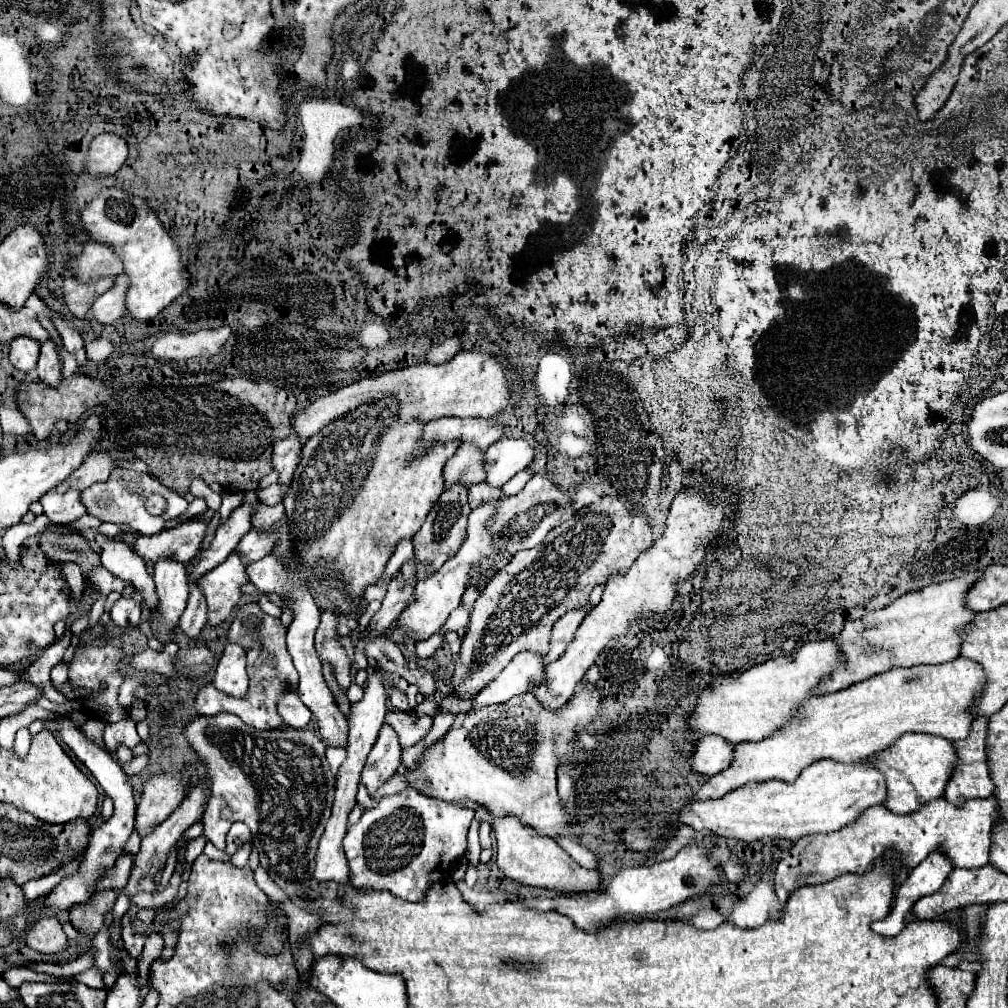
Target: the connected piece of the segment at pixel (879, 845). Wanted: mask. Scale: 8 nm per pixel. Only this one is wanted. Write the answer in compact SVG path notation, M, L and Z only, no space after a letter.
M943 797L929 801L919 811L909 815L895 815L883 805L865 809L851 825L819 835L805 835L777 863L775 891L781 903L787 901L791 891L805 885L821 885L845 873L867 873L875 859L883 857L887 849L895 849L907 869L915 869L929 853L941 851L953 867L975 869L987 865L991 825L995 823L995 797L969 799L965 805L951 805Z

